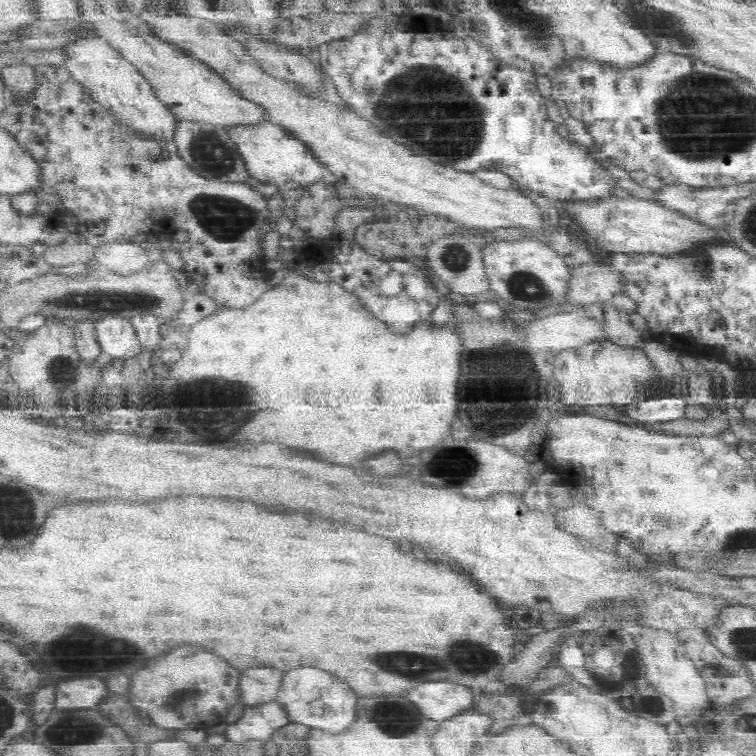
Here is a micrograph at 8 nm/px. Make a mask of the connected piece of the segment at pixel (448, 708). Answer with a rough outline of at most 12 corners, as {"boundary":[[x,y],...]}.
{"boundary":[[424,682],[408,700],[426,719],[445,721],[471,708],[462,684]]}

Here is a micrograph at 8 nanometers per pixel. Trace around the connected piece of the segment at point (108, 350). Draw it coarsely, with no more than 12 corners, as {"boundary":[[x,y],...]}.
{"boundary":[[104,313],[96,330],[106,361],[144,350],[129,314]]}

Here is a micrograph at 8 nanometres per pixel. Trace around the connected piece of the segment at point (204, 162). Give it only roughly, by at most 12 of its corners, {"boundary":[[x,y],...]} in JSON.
{"boundary":[[180,121],[179,155],[210,180],[251,181],[226,128]]}

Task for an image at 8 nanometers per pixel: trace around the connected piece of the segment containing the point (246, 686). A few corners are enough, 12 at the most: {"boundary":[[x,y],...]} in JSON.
{"boundary":[[268,666],[240,674],[239,706],[276,698],[282,672]]}

